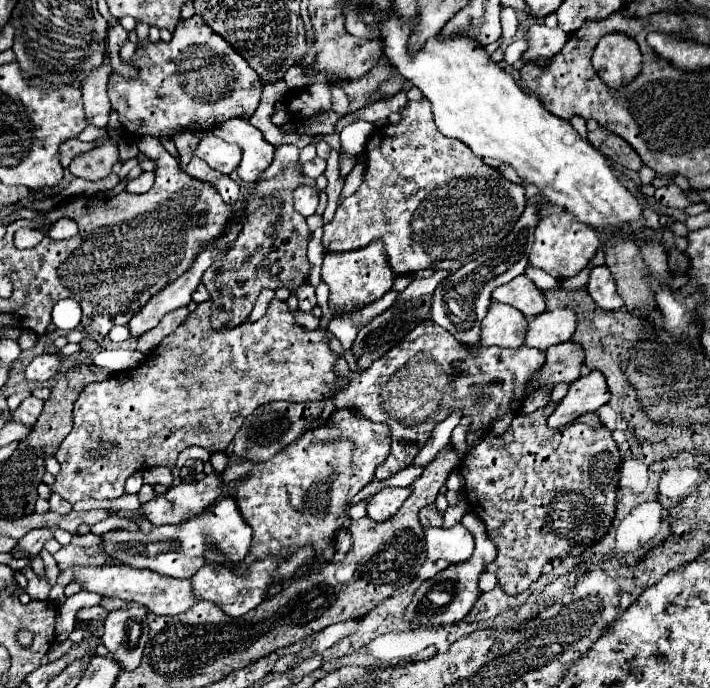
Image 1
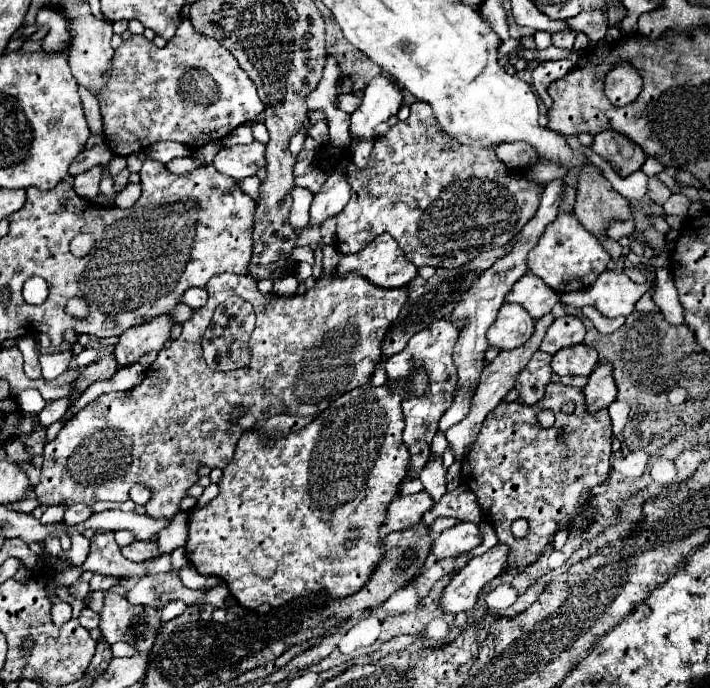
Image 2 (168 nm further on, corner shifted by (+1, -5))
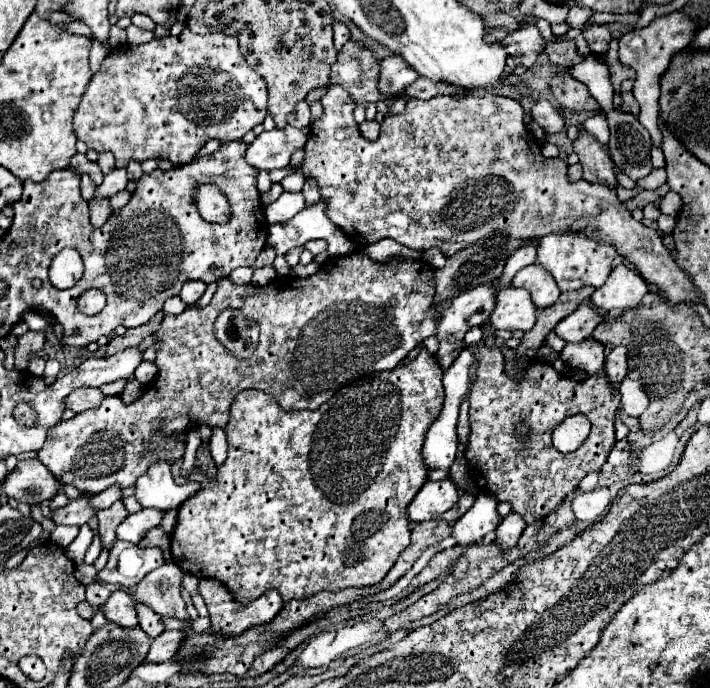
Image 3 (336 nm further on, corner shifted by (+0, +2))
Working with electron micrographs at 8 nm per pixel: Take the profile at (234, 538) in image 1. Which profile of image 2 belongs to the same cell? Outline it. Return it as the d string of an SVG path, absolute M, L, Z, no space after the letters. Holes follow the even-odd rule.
M189 565L181 567L181 581L183 581L183 585L189 587L189 589L205 589L205 577L199 575L199 573L197 573L193 567L189 567Z

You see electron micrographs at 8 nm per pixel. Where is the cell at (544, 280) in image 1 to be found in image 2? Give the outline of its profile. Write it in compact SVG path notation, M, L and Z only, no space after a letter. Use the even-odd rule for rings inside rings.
M605 271L587 291L560 293L560 302L571 307L595 307L605 317L627 317L633 313L635 303L651 285L637 285L625 273Z

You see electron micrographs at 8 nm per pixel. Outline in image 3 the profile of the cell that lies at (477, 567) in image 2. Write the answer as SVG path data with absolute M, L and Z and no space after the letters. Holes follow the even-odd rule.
M510 512L496 528L496 540L494 544L500 548L500 550L510 550L512 546L516 546L522 530L526 528L526 522L522 516L518 516L516 512Z

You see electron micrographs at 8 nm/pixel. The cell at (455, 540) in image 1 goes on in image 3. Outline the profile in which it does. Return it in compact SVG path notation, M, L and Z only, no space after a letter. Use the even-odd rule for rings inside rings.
M480 492L476 504L452 524L452 538L460 546L470 546L474 542L480 542L488 532L496 530L500 516L496 512L496 496L488 492Z

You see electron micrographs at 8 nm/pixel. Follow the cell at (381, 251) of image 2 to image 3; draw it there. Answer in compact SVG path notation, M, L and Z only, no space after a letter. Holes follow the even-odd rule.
M384 238L374 244L366 244L360 248L360 252L368 254L372 260L376 260L380 264L384 264L384 260L392 260L392 256L404 256L406 260L420 260L420 256L422 256L420 252L402 246L392 238Z

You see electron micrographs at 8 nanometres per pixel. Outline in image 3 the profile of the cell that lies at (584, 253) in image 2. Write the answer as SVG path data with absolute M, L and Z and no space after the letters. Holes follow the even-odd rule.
M550 232L538 240L536 264L540 264L544 270L548 270L554 276L554 280L562 292L568 292L568 290L578 290L586 284L590 284L594 288L602 286L612 270L614 258L616 258L616 248L612 244L602 242L594 234Z

